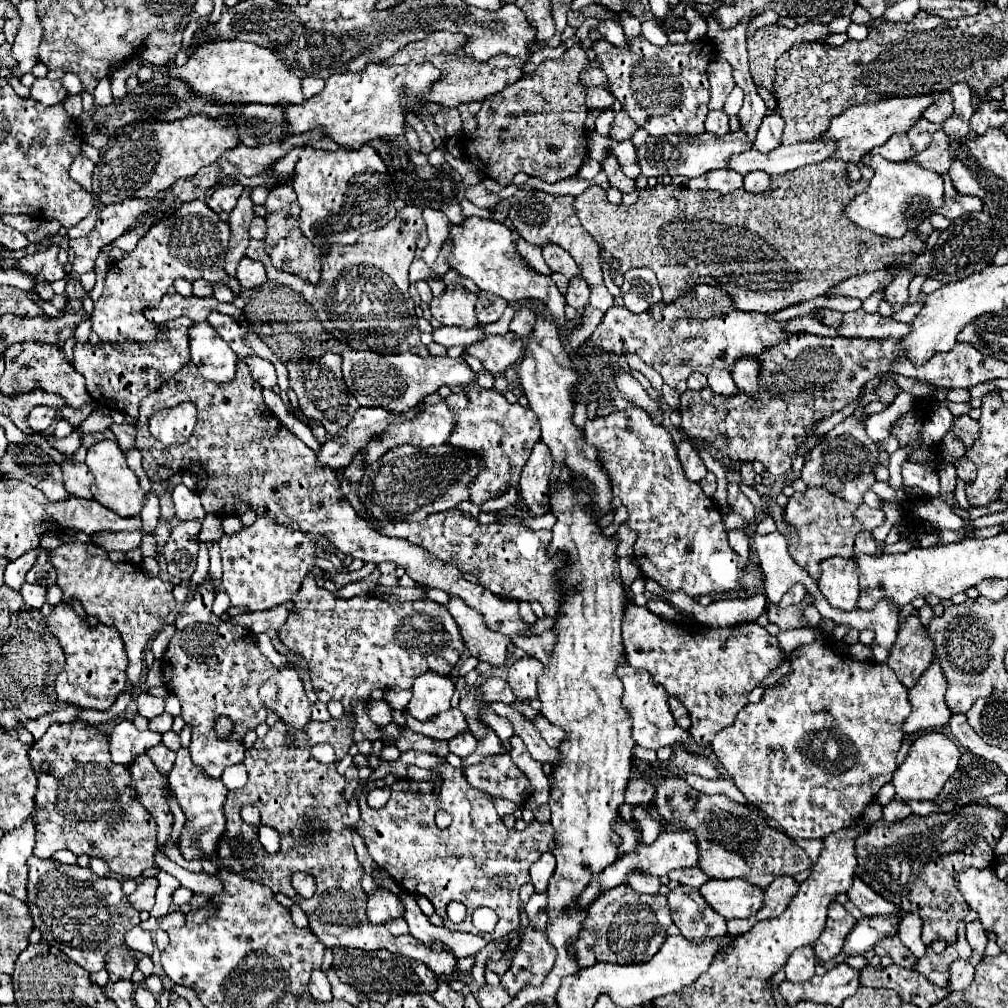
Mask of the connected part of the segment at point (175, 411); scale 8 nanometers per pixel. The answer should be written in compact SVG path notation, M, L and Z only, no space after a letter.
M183 402L172 408L160 410L149 419L149 431L165 446L185 442L197 420L197 408L193 402Z

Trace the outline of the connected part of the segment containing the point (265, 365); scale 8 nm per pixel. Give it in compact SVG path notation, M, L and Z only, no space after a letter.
M247 356L245 364L251 370L251 376L263 386L263 388L275 388L277 386L277 376L275 376L275 366L259 356Z

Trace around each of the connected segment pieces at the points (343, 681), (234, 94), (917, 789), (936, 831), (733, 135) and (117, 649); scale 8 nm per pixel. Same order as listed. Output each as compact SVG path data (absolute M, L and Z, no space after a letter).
M311 574L303 580L301 590L293 596L293 604L295 610L289 614L287 624L279 630L279 640L307 662L317 698L321 702L339 700L345 712L349 712L349 718L355 718L351 700L367 700L373 690L387 690L395 686L409 690L411 680L427 670L451 674L465 650L459 626L451 614L433 600L389 602L373 594L359 594L355 598L343 600L319 586Z
M219 40L199 48L183 68L169 68L169 74L191 84L191 88L215 102L259 102L259 104L301 104L303 88L301 78L297 78L273 50L263 48L255 42L241 40Z
M925 732L923 736L919 736L913 746L909 756L905 758L905 762L893 772L893 786L895 786L895 794L899 800L909 802L909 800L933 800L943 784L949 780L949 776L957 770L961 752L955 740L947 738L941 732Z
M969 804L949 814L911 814L895 824L877 820L857 838L857 874L867 886L903 912L913 912L923 918L923 942L927 946L937 938L953 944L957 940L957 922L971 910L955 888L955 876L963 868L993 866L995 844L1005 830L1003 818L999 808Z
M743 130L737 132L729 132L723 136L715 136L711 132L703 132L699 138L689 138L689 136L681 136L681 134L669 134L663 138L653 138L649 136L647 142L639 148L639 160L641 160L641 174L643 176L687 176L687 178L695 178L701 176L709 170L715 168L723 168L727 170L727 160L733 154L741 154L745 150L751 150L753 142L747 138L747 134Z
M63 602L57 604L47 618L47 628L55 634L67 656L67 664L55 680L57 702L91 710L109 710L115 698L123 692L127 680L127 654L119 632L105 624L89 626L85 618L81 618L69 604Z

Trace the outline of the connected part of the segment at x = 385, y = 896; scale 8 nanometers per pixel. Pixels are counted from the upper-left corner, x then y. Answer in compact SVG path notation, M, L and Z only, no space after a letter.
M377 890L367 900L367 918L373 924L383 924L385 920L393 918L403 918L403 904L393 892Z

